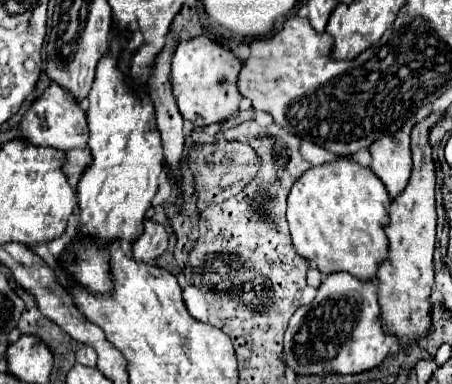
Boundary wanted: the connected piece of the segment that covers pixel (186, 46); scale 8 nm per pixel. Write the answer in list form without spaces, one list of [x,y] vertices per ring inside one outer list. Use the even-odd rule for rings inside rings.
[[[198,36],[192,40],[182,40],[174,52],[172,60],[172,90],[180,108],[180,114],[190,120],[196,128],[204,128],[226,120],[238,112],[242,94],[236,88],[236,78],[240,74],[242,60],[236,58],[226,46]]]

